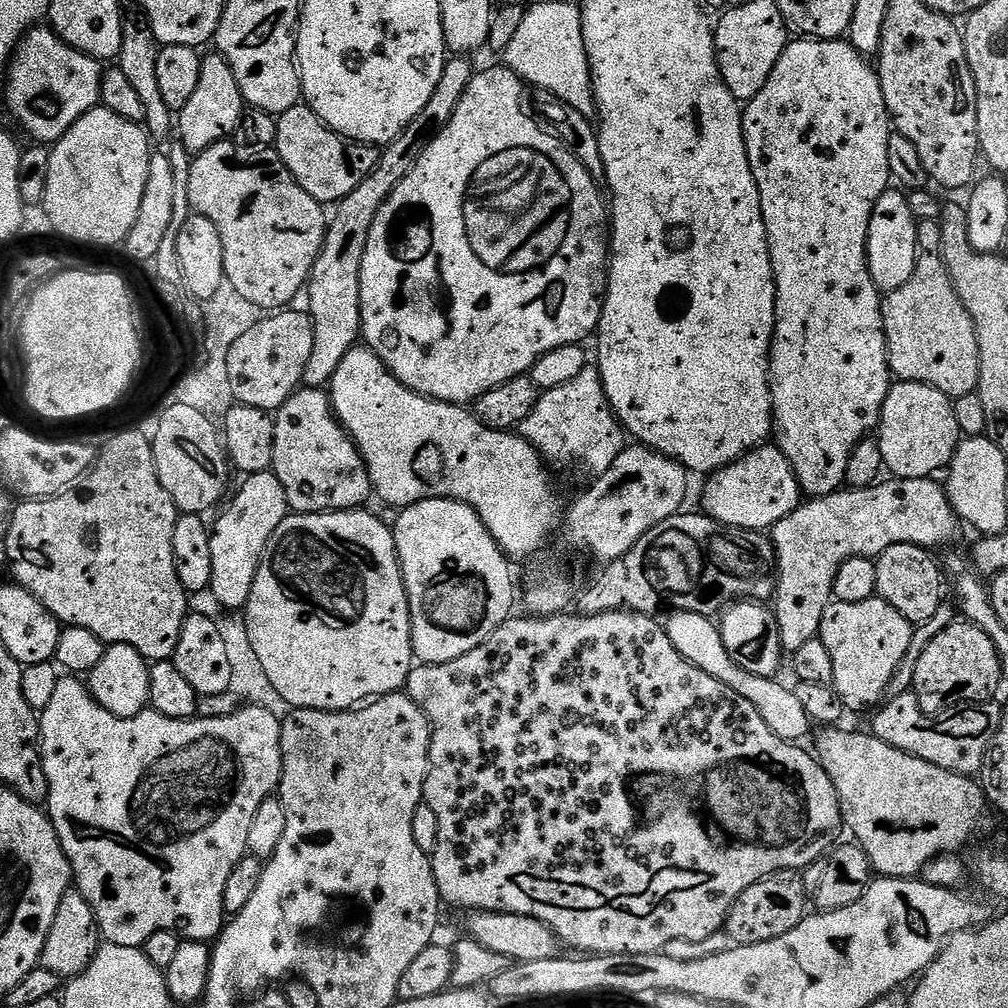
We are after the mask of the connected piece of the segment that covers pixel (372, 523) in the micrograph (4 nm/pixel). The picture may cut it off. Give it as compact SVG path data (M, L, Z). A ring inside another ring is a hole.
M353 510L350 512L302 512L299 514L289 514L282 522L282 526L278 526L278 530L274 530L274 534L270 538L270 542L266 546L266 550L260 559L258 566L258 574L254 578L254 586L250 590L250 598L248 604L242 609L242 617L245 628L249 632L250 645L253 646L254 651L258 654L258 659L262 664L266 675L270 680L274 689L282 694L282 698L294 708L309 708L310 710L322 710L323 712L347 712L348 709L357 707L377 696L389 696L392 692L399 692L407 685L408 675L412 673L414 667L414 653L412 651L412 619L410 618L410 606L408 605L408 595L406 594L406 586L404 579L400 573L400 559L398 558L398 550L394 542L394 534L389 525L384 525L378 517L372 512L364 512L368 510Z

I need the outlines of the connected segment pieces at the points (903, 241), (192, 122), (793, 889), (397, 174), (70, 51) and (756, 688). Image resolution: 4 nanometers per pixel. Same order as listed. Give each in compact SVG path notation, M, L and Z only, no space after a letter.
M889 187L882 198L874 202L868 231L868 269L870 278L874 278L874 286L882 294L898 290L898 286L903 286L910 279L910 274L914 274L917 223L907 195L899 187Z
M210 52L210 55L206 54L200 61L198 86L190 102L186 102L186 106L182 106L178 113L178 140L189 153L202 153L210 146L229 139L235 133L245 111L242 90L238 90L238 78L234 78L234 70L230 70L220 53Z
M799 871L776 872L765 880L754 882L750 890L738 897L728 911L726 935L733 945L770 942L770 938L782 938L789 930L794 930L806 915L804 907L810 904L810 896L803 889L803 878Z
M460 54L445 59L442 78L438 78L438 87L434 90L434 95L430 97L430 102L426 102L422 114L418 114L418 118L414 118L414 122L410 122L410 126L406 126L403 134L394 138L394 142L387 144L379 153L371 174L358 186L354 186L354 190L350 190L350 194L346 194L346 198L336 201L334 205L336 213L331 213L328 221L328 233L324 235L324 245L314 262L312 273L308 275L306 285L306 297L308 296L306 311L311 316L314 326L314 351L310 353L310 362L306 362L303 387L323 389L325 386L331 385L334 370L338 370L338 366L342 366L342 358L346 358L346 354L350 354L350 350L357 347L358 341L361 339L360 327L362 326L360 271L362 270L362 254L366 254L366 238L370 238L370 226L374 226L374 217L378 215L378 210L382 210L382 202L386 202L386 198L390 198L390 194L394 194L394 186L398 186L398 182L402 182L402 178L406 178L406 174L410 174L410 170L414 170L414 162L418 162L418 158L422 158L422 150L426 150L428 143L443 130L446 122L450 122L450 118L454 118L454 110L458 110L458 102L462 100L462 94L466 94L466 86L470 86L470 78L474 74L474 67L472 68L472 64L468 60L471 59Z
M37 26L24 35L8 61L4 100L12 116L33 136L33 141L51 146L61 140L91 108L100 104L104 68L95 55L73 48L48 26Z
M675 611L669 616L671 617L664 624L667 637L670 638L674 648L682 654L684 660L690 661L692 665L710 674L711 677L718 678L723 685L730 687L742 698L746 698L758 710L766 726L770 727L778 737L792 743L803 741L802 738L808 730L811 731L812 723L791 687L786 688L773 677L752 675L749 671L742 670L726 653L720 629L711 617L688 611Z

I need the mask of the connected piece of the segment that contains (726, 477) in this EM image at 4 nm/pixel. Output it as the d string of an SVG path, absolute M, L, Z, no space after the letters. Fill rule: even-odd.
M765 442L733 464L711 473L704 484L704 497L699 507L709 516L728 528L745 530L770 530L779 520L786 518L802 503L800 483L792 469L792 463L775 443Z

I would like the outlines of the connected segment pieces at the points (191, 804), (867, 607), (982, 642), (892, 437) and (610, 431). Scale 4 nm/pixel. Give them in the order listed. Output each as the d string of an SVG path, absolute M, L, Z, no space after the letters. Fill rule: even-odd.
M61 678L58 687L54 690L52 699L46 706L44 712L39 713L40 721L40 761L44 767L46 774L46 782L48 783L48 798L46 801L46 811L48 817L52 819L54 830L58 834L58 842L62 842L62 850L66 854L66 858L72 867L72 879L75 887L86 898L86 902L90 902L90 906L96 915L96 926L100 929L100 935L107 943L117 944L118 946L130 946L131 948L143 949L146 938L150 938L150 934L155 932L174 932L177 936L185 940L202 940L205 942L215 941L216 937L224 930L226 923L226 913L224 910L224 895L226 894L226 881L230 878L230 873L234 870L234 866L238 866L238 862L243 856L248 855L248 843L246 837L250 835L250 822L254 822L254 814L258 814L258 806L262 806L262 802L266 802L266 798L270 798L279 789L280 779L282 778L282 746L280 745L280 720L274 718L270 710L266 710L257 706L243 706L236 713L230 714L229 717L206 718L205 720L193 718L190 720L175 720L174 718L166 718L162 714L145 710L137 714L134 718L118 718L114 714L110 714L110 710L106 710L88 691L88 685L80 678Z
M873 598L866 602L842 602L829 604L822 614L819 640L830 650L834 662L832 687L842 698L845 709L860 712L863 708L875 709L885 699L890 678L898 670L898 662L910 647L914 626L894 606L885 600Z
M955 622L948 628L942 630L922 651L922 656L916 663L914 670L913 689L916 700L923 712L929 714L940 714L953 706L961 704L982 704L993 699L992 696L1000 688L1000 659L994 642L980 628L967 622Z
M896 382L888 389L888 397L880 411L878 439L885 469L895 479L909 480L943 473L956 457L962 434L949 396L929 384Z
M596 366L584 368L582 374L562 386L554 386L554 390L541 392L540 400L534 410L530 410L530 416L522 421L518 432L539 452L541 460L552 466L561 464L564 468L585 472L588 478L610 470L614 458L626 447L626 433L608 405L600 369Z

